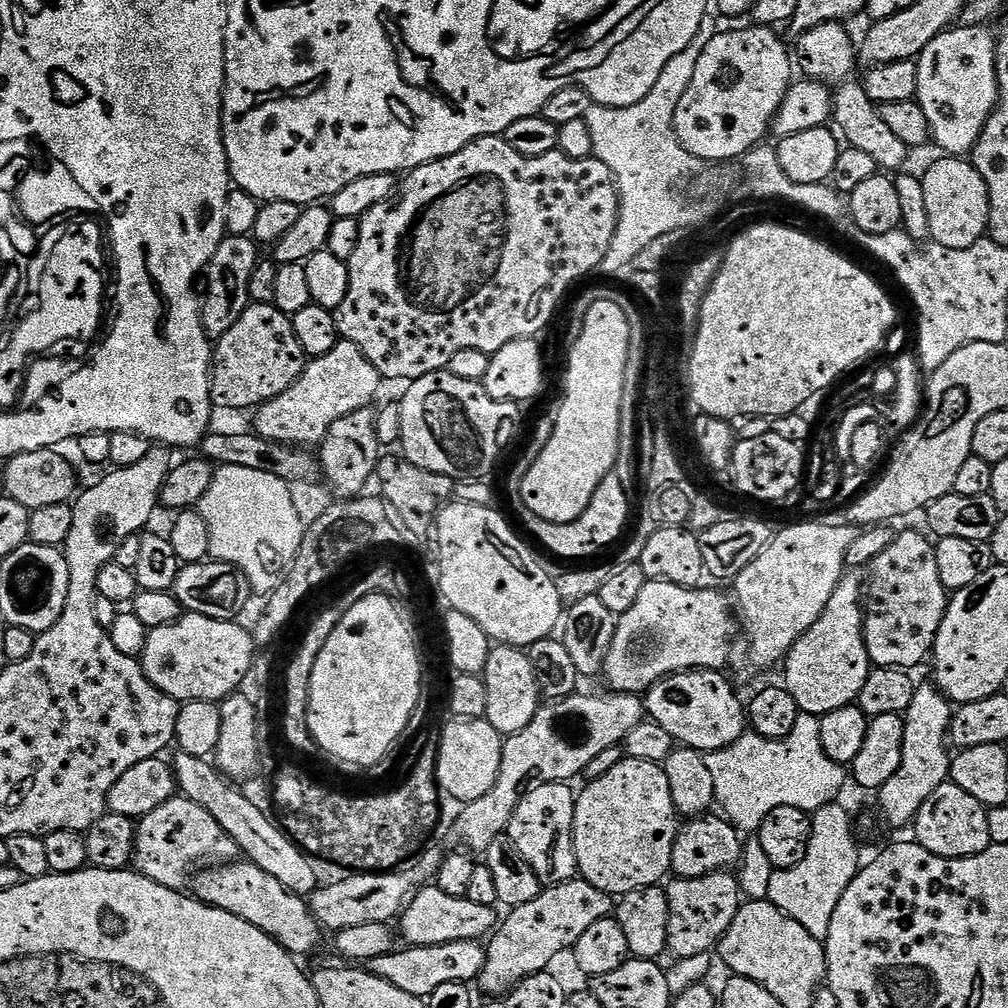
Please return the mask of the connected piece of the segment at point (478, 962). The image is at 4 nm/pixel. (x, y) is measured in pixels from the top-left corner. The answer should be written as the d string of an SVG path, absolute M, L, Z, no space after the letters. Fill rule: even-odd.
M463 940L462 942L446 942L438 946L411 946L401 947L382 954L382 958L374 958L367 961L367 971L372 972L378 978L386 978L390 986L398 986L398 990L406 990L406 994L414 994L421 998L427 998L438 990L438 986L450 986L451 984L471 985L479 981L482 974L482 966L488 957L485 945L478 940Z

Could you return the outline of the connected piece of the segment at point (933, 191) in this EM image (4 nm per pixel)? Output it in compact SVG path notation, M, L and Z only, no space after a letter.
M945 155L922 172L926 194L926 218L930 218L929 237L943 248L966 250L988 231L990 198L982 174L967 159Z

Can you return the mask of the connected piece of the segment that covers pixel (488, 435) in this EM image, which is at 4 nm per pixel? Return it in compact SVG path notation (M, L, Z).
M447 370L435 372L434 374L426 374L422 378L411 381L407 385L408 388L404 392L404 397L398 400L400 413L402 414L402 434L400 435L399 447L404 448L402 451L403 459L409 460L414 466L418 466L422 470L430 470L434 474L446 474L453 482L460 480L476 480L479 476L488 476L492 472L492 467L500 460L500 455L504 452L504 447L515 438L520 432L520 408L521 405L514 400L495 400L490 398L490 394L486 394L483 383L478 380L467 380L466 378L458 378L453 372Z

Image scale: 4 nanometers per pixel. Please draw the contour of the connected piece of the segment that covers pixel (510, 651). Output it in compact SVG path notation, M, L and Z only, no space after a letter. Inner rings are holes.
M508 644L493 647L482 673L486 686L486 718L494 730L507 738L526 730L534 722L534 714L542 707L540 687L527 651Z

